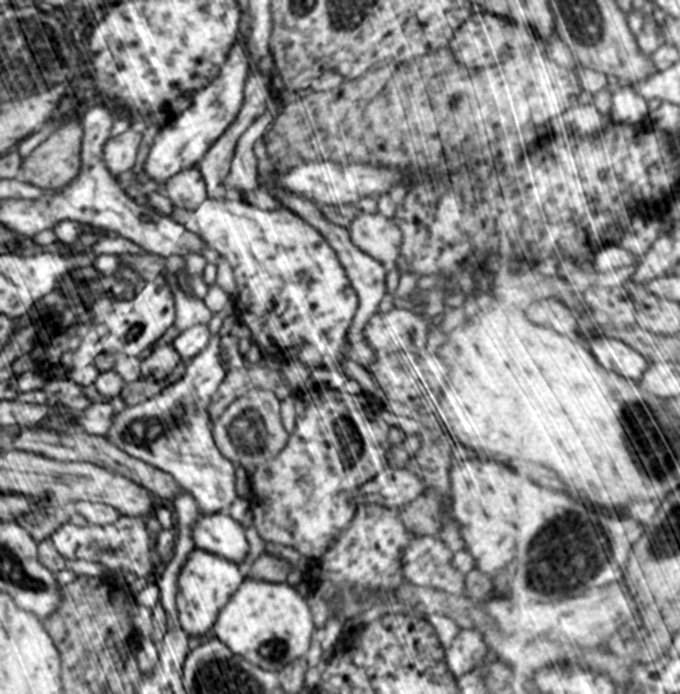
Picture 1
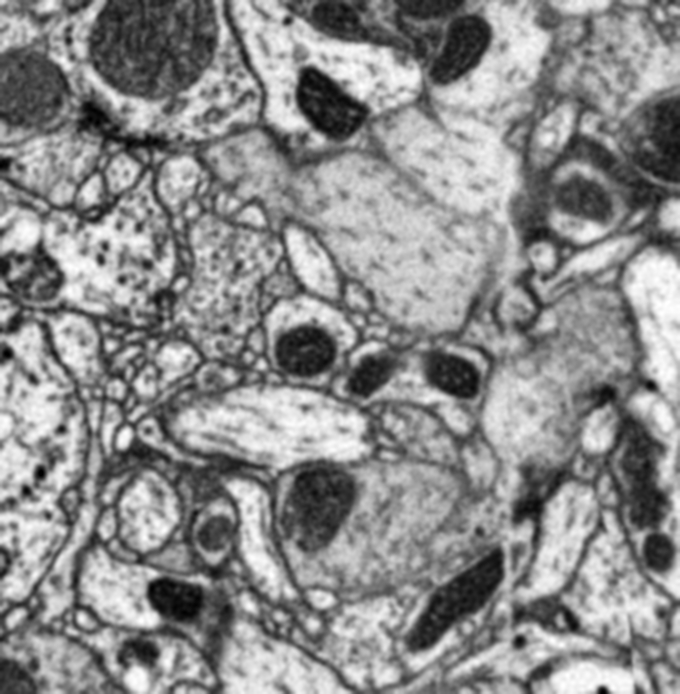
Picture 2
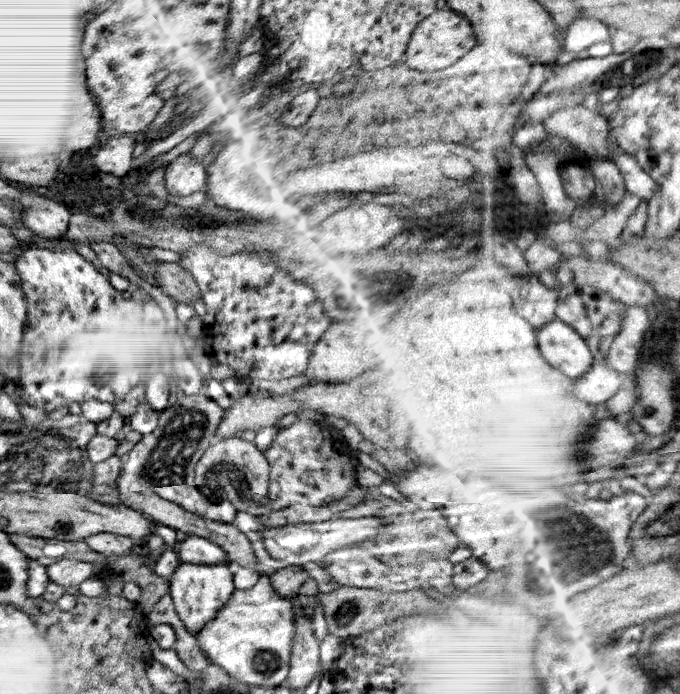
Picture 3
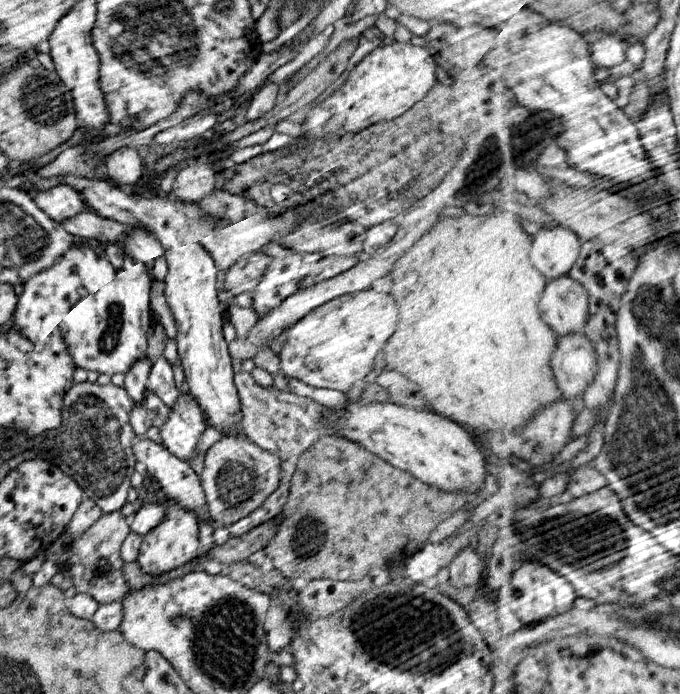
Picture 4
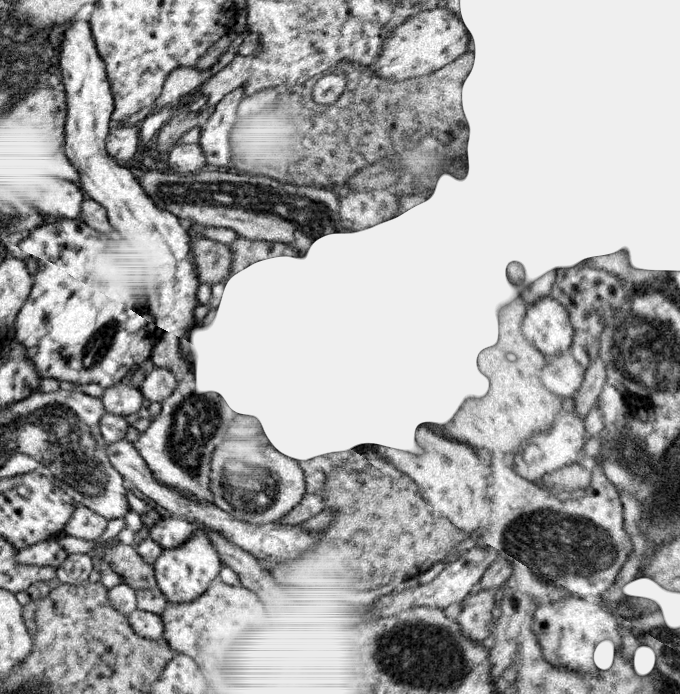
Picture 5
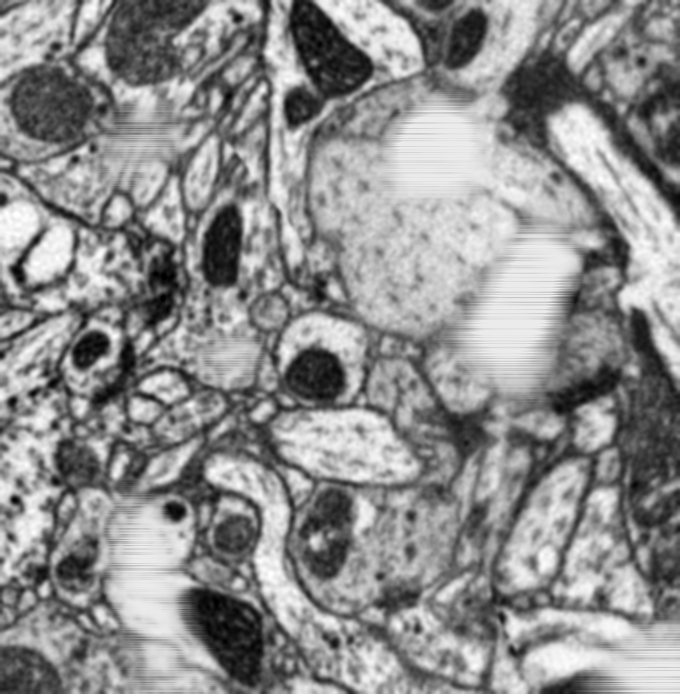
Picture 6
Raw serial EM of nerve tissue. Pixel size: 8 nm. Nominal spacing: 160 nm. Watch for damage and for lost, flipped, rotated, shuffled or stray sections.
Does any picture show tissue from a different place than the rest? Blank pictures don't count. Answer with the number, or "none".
none

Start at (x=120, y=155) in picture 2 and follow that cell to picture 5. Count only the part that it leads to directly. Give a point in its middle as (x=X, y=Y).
(x=121, y=142)

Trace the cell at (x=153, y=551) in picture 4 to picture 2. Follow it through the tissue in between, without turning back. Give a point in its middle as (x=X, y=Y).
(x=148, y=508)

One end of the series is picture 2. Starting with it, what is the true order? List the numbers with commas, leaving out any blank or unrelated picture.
2, 6, 4, 5, 3, 1

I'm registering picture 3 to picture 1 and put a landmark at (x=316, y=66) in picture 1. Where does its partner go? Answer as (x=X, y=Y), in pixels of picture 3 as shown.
(x=318, y=30)

